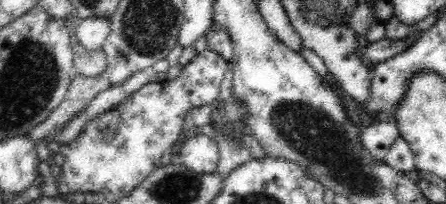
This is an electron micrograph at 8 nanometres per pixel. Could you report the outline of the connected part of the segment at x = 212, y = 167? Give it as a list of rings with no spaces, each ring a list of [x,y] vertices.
[[[200,132],[196,137],[184,138],[177,152],[182,156],[182,164],[189,171],[210,174],[218,170],[218,143],[207,137],[204,132]]]

